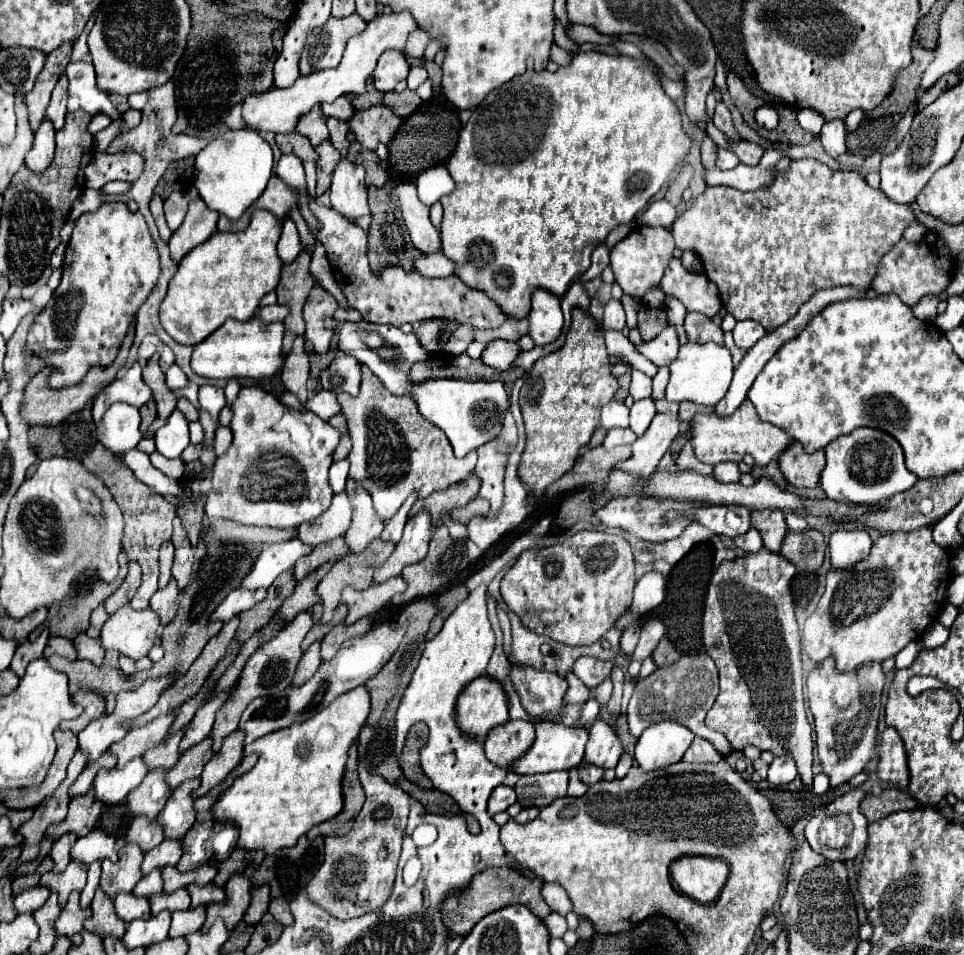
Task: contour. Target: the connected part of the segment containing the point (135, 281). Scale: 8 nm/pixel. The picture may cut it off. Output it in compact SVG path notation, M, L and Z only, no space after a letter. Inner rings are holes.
M105 202L97 212L87 212L75 222L75 230L65 250L61 284L47 308L35 318L27 340L27 348L33 350L35 356L43 358L47 366L59 370L49 378L53 388L81 382L91 366L107 366L115 360L131 318L153 290L159 272L159 252L141 212L131 212L123 202Z

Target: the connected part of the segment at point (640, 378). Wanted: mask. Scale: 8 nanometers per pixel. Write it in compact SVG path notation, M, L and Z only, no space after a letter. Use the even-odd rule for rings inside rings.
M631 370L631 396L633 400L651 396L651 378L639 370Z

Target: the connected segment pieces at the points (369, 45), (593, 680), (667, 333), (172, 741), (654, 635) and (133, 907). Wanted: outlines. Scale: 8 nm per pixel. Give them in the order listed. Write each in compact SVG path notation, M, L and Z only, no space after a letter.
M393 12L389 16L379 14L375 20L371 20L367 24L367 28L361 34L349 38L345 54L337 68L319 70L309 76L301 76L289 88L275 88L275 90L263 92L263 94L247 96L243 102L243 118L245 118L247 126L257 132L277 132L277 134L293 132L299 118L303 114L307 114L315 104L335 102L339 96L345 96L345 94L365 94L365 80L373 74L379 56L387 48L403 50L409 32L415 28L417 28L417 24L413 22L411 14L407 14L407 12L399 12L399 14Z
M579 658L575 662L575 676L579 676L583 680L585 686L593 688L593 686L599 686L609 674L611 674L611 668L613 668L613 660L605 660L605 662L599 662L595 658Z
M667 326L657 338L651 342L643 342L635 346L639 354L649 358L655 366L669 366L679 352L679 340L677 340L677 330L675 326Z
M183 728L183 730L179 730L179 732L171 732L159 746L147 750L145 760L147 760L147 764L149 764L151 770L153 770L153 768L159 768L159 766L163 766L165 770L173 768L173 764L175 764L175 762L179 760L179 756L181 756L181 752L179 752L179 742L181 742L185 730L187 730L187 728Z
M647 620L641 628L641 638L633 652L633 658L643 662L647 656L651 656L653 650L657 648L659 640L663 638L663 634L665 634L665 626L659 620Z
M131 892L115 896L115 910L117 910L117 916L125 922L151 916L149 898L135 898L135 894Z

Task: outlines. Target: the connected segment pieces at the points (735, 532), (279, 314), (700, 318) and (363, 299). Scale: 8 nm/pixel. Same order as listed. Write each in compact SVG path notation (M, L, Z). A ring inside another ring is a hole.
M705 506L689 514L715 534L729 538L741 536L751 528L751 510L745 506Z
M275 304L275 306L265 306L265 308L259 308L257 316L265 322L277 322L277 320L285 320L289 314L289 308L287 306L281 306L281 304Z
M687 312L685 316L685 332L687 332L687 338L689 342L717 342L717 344L723 344L723 330L713 324L711 318L699 314L699 312Z
M309 196L309 210L317 218L317 230L309 230L327 250L329 264L333 268L335 280L343 290L347 306L357 310L365 322L371 324L393 324L401 326L405 322L417 320L431 320L431 318L445 318L457 324L469 324L475 328L495 328L509 320L501 308L487 298L485 292L473 290L463 284L457 276L451 278L427 278L421 276L417 270L409 272L401 266L387 266L381 274L373 274L369 260L367 260L367 234L361 230L359 224L347 222L343 216L335 214L327 206L315 202Z

